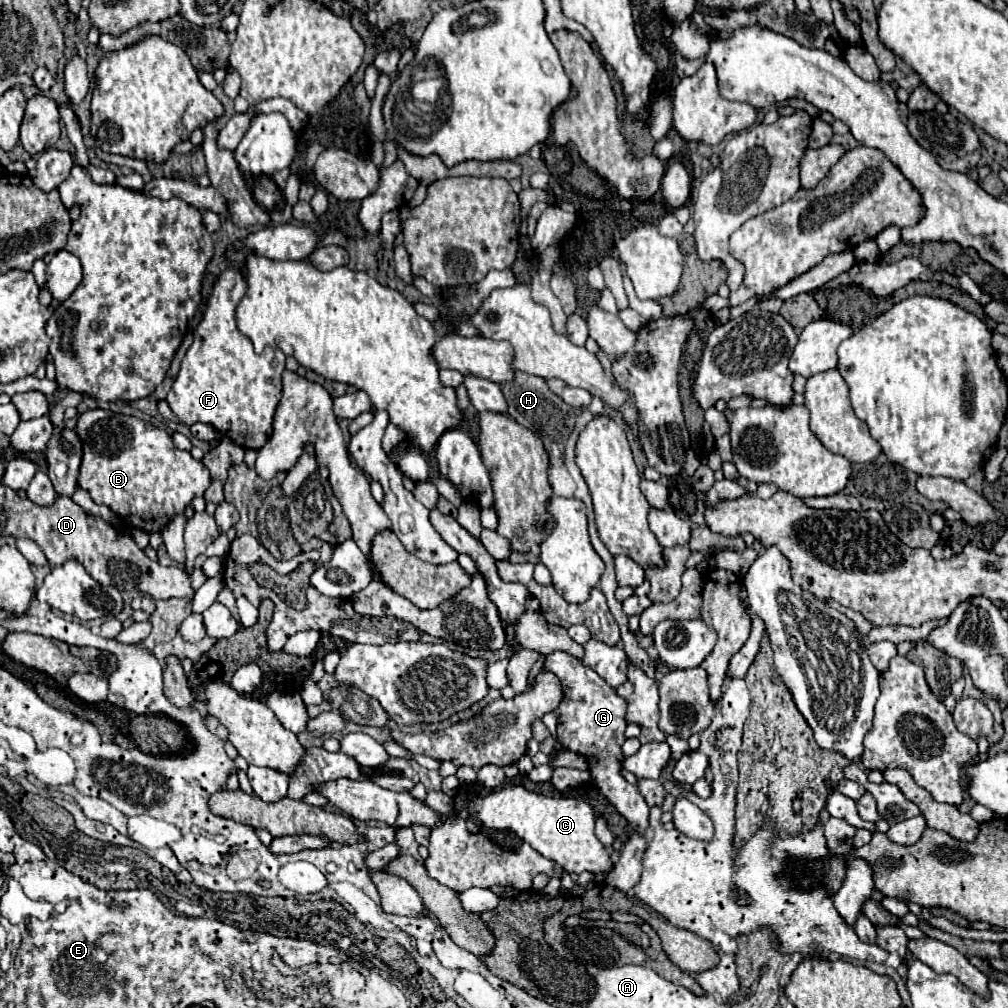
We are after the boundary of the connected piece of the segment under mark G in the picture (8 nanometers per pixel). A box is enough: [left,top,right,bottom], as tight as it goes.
[544,651,648,891]

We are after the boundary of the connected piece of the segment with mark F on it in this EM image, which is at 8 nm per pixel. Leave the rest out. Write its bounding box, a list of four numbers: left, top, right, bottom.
[166,267,286,449]

